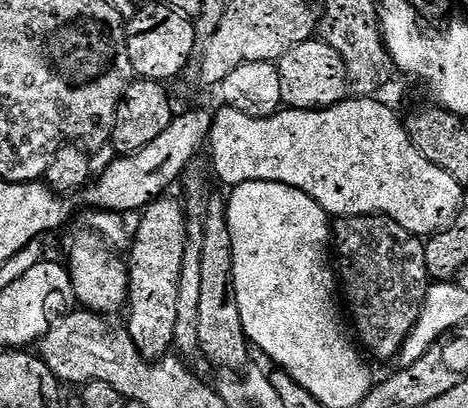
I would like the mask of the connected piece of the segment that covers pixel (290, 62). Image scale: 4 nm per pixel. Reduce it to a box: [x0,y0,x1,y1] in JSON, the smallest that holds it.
[276,38,351,112]

